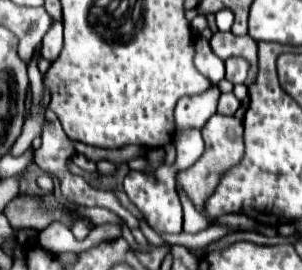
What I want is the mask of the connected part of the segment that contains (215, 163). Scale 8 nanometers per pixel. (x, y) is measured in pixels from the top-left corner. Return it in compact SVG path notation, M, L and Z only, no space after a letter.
M213 115L205 123L205 157L200 157L190 168L176 174L176 185L189 197L195 197L195 207L205 205L205 199L217 187L217 181L223 175L223 169L231 169L243 159L243 125L235 117Z

